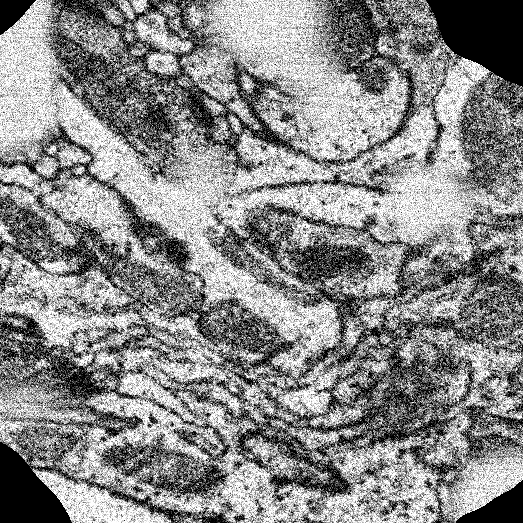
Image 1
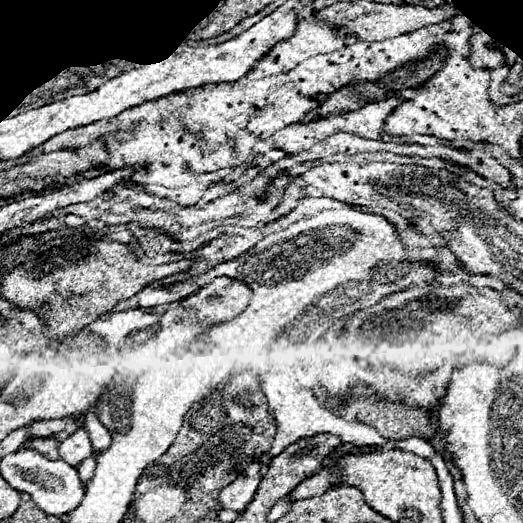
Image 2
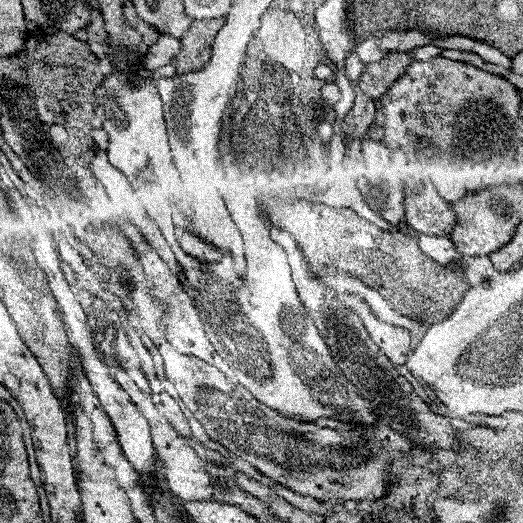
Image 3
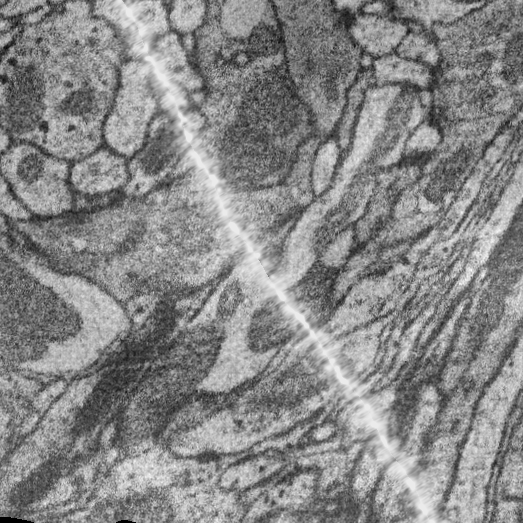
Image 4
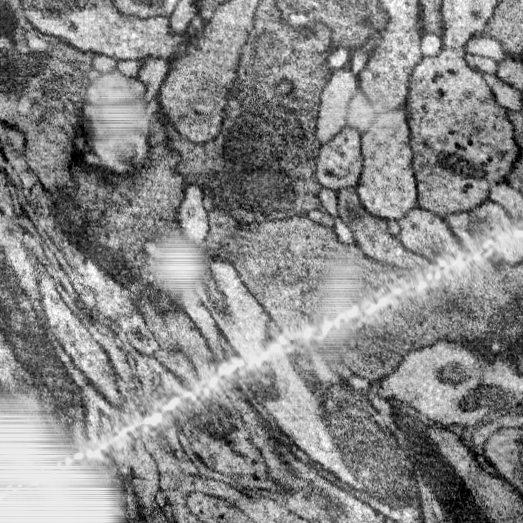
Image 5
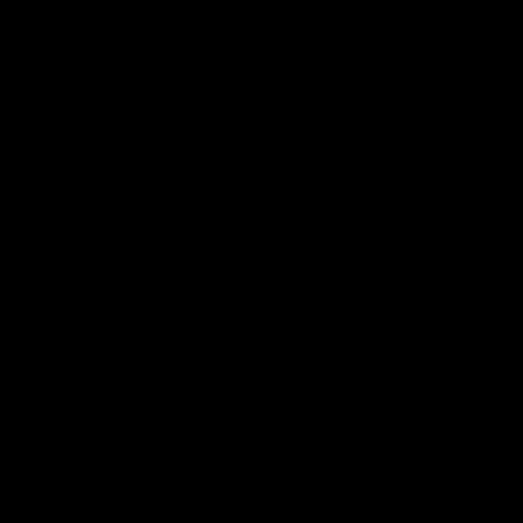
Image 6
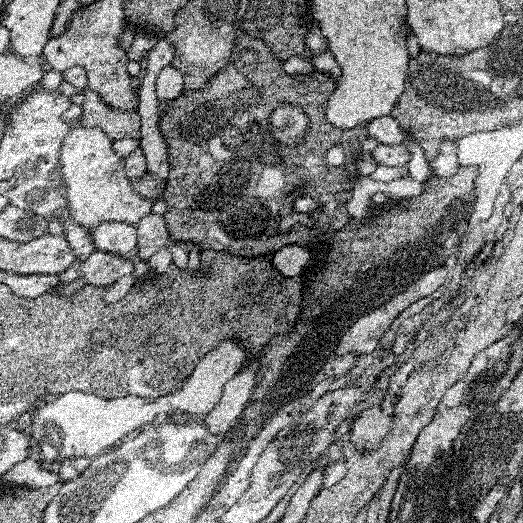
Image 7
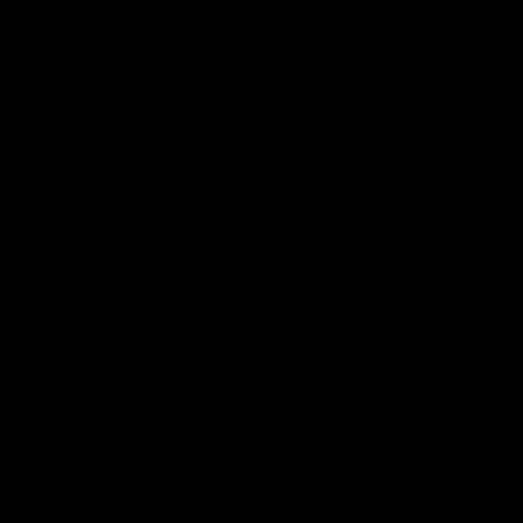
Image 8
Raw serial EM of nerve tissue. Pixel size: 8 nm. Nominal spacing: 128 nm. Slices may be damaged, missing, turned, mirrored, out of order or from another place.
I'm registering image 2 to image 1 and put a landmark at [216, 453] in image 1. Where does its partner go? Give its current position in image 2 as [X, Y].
[254, 142]

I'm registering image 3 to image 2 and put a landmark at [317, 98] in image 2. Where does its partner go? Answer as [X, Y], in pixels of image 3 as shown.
[133, 433]

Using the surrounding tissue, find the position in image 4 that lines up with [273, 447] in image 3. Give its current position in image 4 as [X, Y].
[253, 403]

